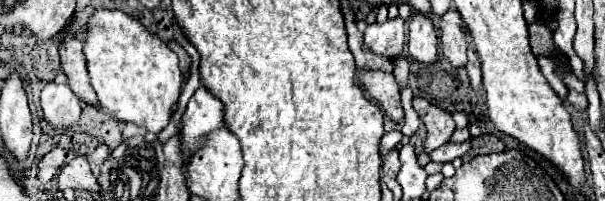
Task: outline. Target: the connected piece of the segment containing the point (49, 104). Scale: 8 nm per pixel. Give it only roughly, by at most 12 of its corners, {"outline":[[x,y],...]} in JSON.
{"outline":[[46,84],[44,118],[54,128],[80,120],[80,100],[68,84]]}

